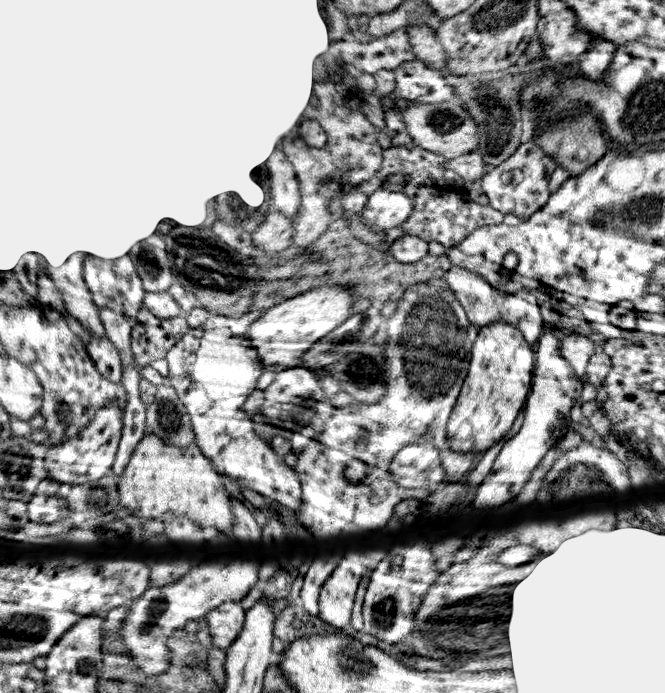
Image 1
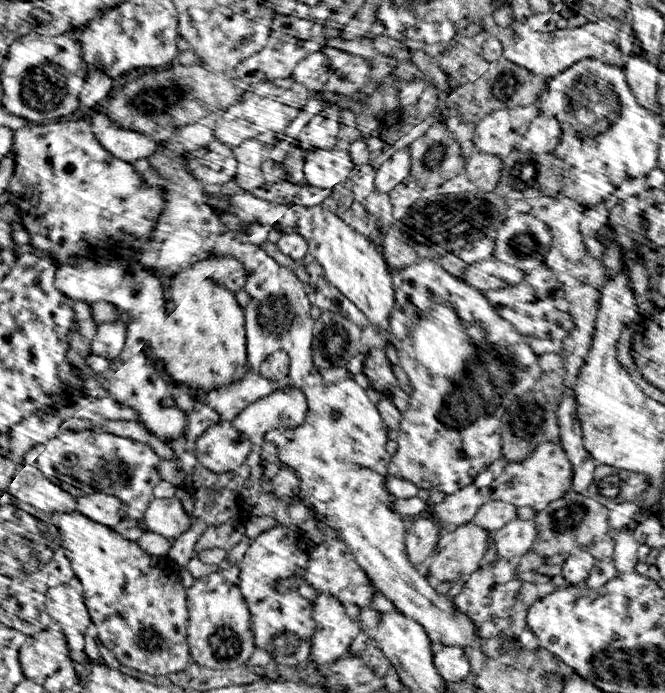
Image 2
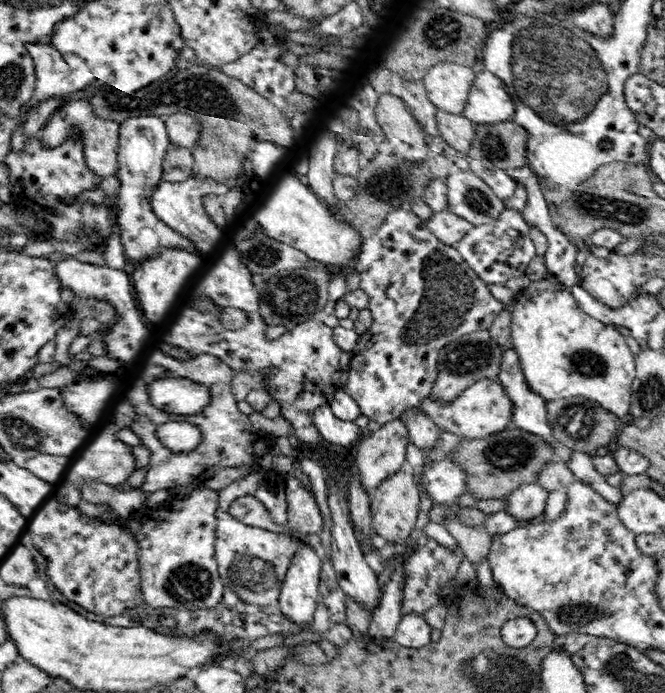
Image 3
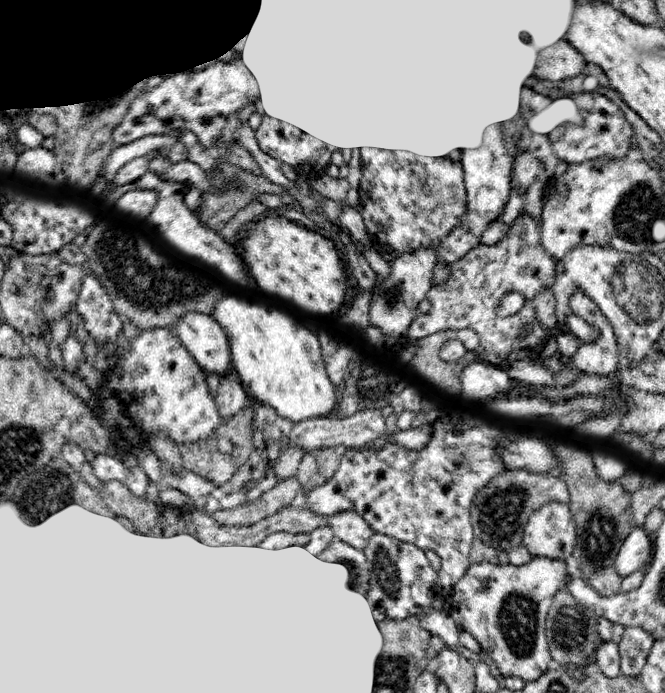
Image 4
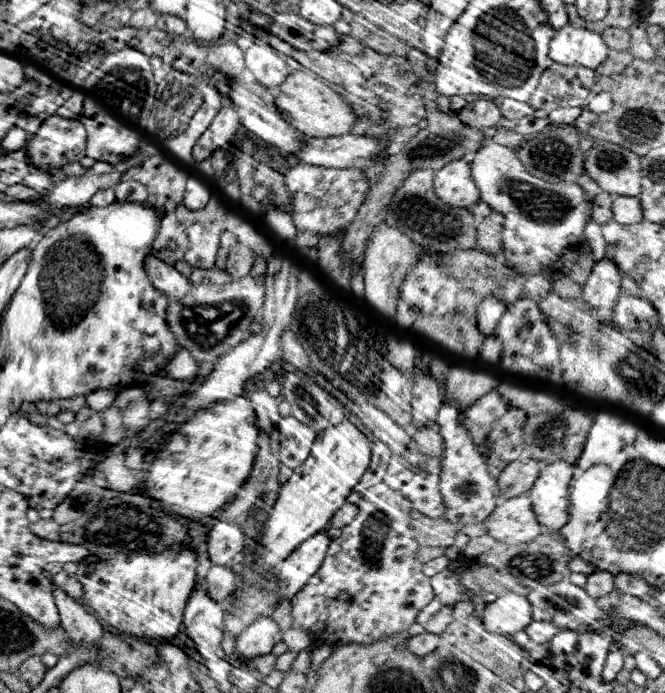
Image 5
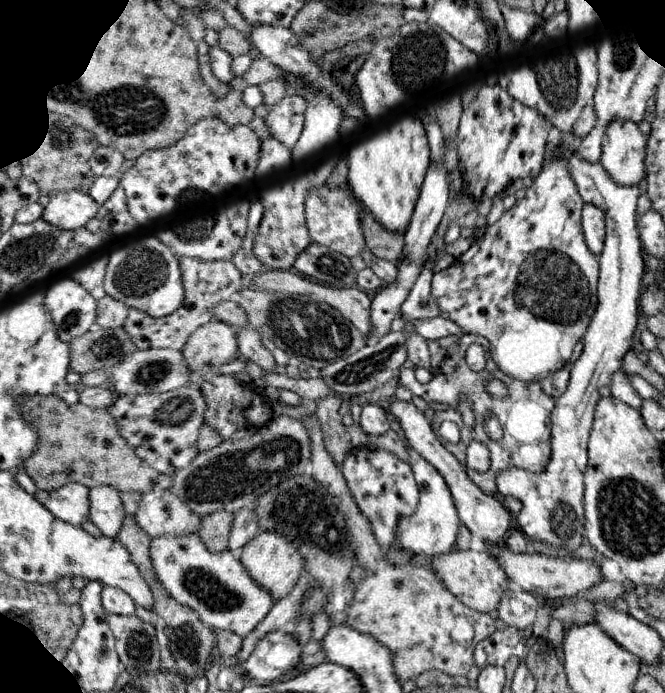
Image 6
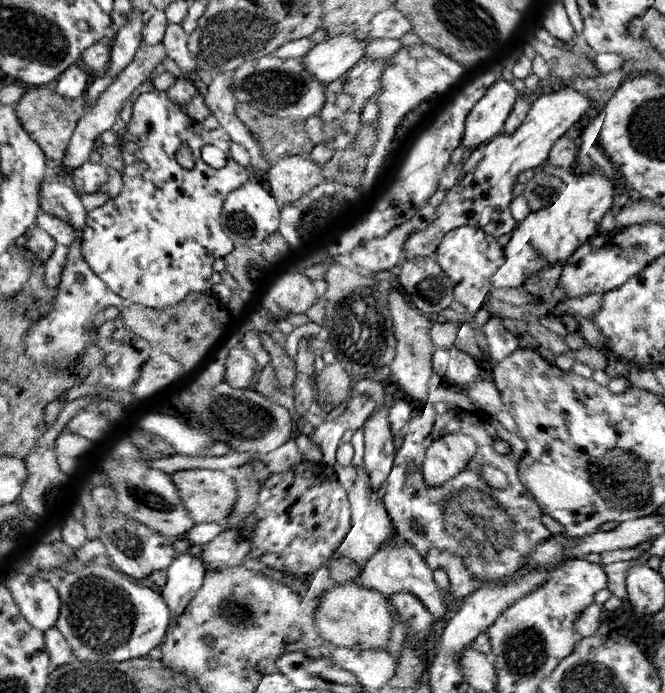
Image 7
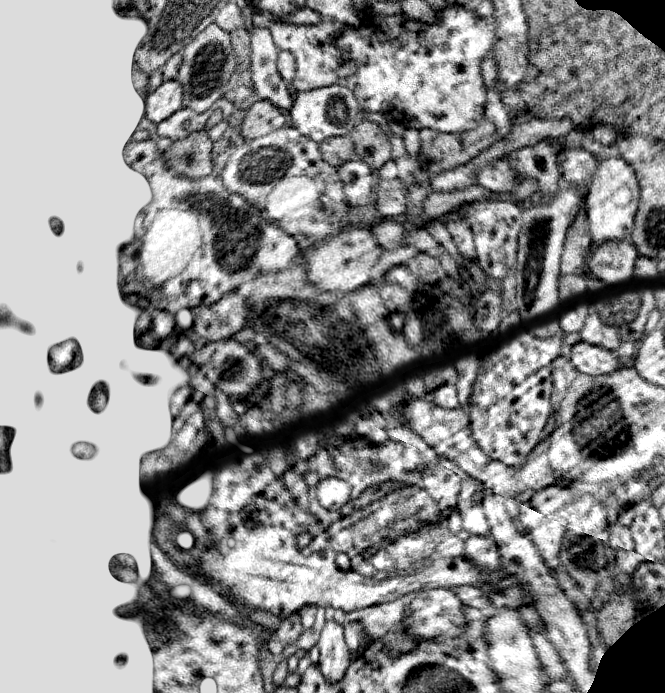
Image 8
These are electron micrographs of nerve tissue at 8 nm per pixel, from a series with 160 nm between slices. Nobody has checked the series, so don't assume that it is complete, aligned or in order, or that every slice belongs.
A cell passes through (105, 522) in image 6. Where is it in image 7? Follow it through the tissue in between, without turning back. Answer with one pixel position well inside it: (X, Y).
(159, 371)

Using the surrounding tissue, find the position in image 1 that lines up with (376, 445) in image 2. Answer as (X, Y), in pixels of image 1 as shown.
(305, 457)

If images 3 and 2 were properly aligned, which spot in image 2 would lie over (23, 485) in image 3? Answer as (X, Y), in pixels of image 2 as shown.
(55, 514)

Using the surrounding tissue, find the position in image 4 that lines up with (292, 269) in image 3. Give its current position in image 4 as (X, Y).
(359, 368)

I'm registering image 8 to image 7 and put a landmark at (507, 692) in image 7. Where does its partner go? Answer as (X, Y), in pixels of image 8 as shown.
(510, 655)

